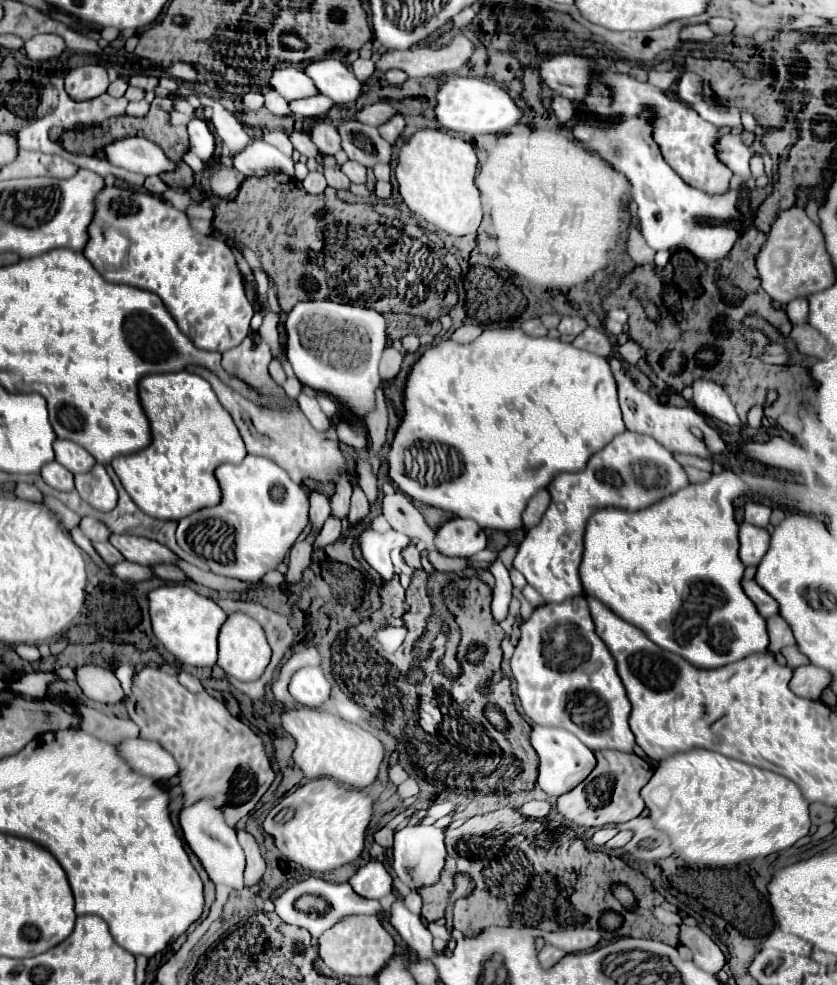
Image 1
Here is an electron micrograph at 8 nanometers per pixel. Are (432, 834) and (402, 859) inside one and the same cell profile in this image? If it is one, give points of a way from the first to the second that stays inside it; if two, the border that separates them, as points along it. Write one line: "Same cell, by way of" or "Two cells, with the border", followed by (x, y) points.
Same cell, by way of (417, 848)

